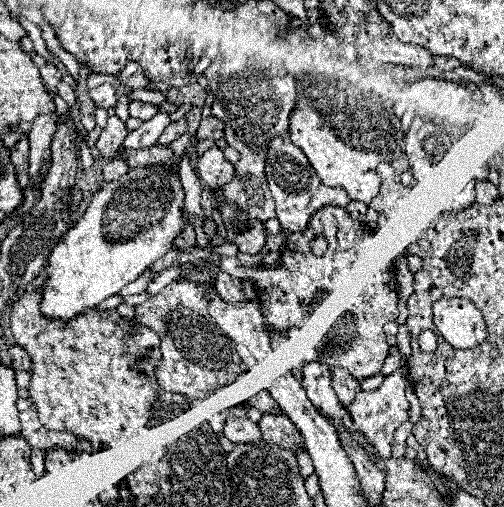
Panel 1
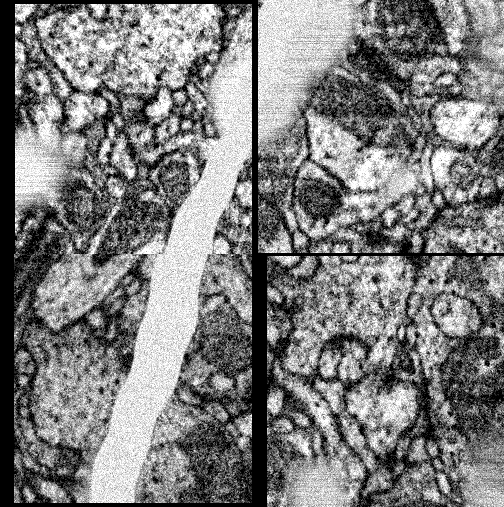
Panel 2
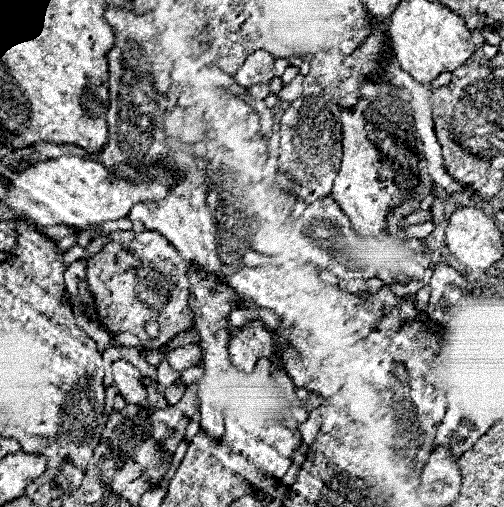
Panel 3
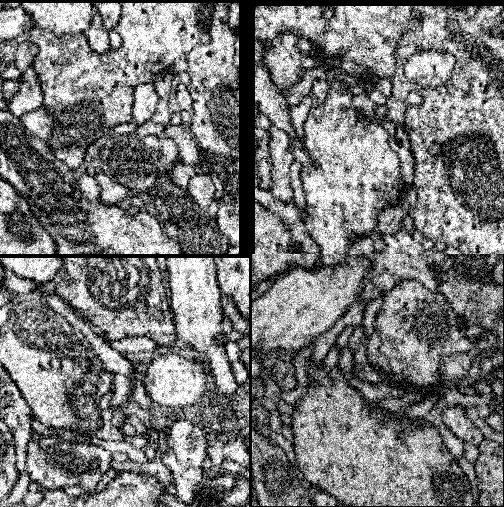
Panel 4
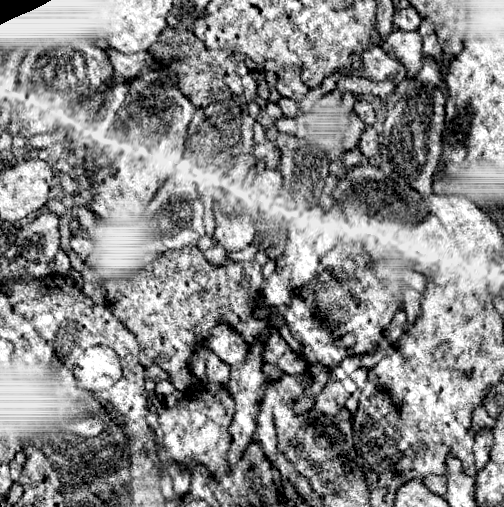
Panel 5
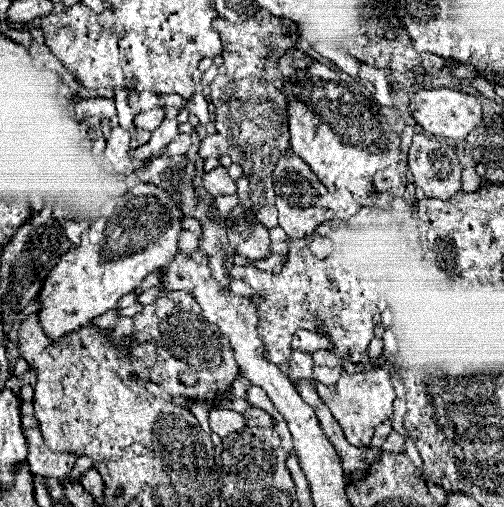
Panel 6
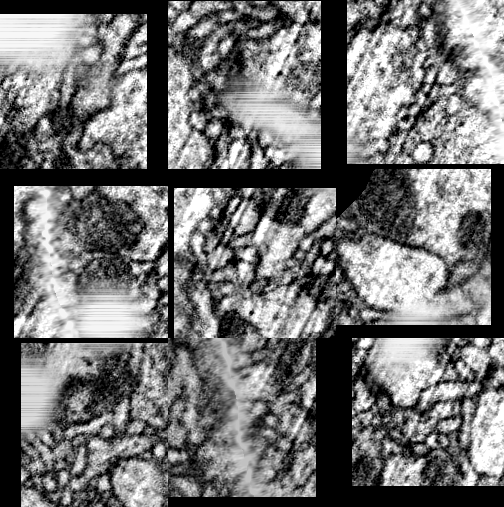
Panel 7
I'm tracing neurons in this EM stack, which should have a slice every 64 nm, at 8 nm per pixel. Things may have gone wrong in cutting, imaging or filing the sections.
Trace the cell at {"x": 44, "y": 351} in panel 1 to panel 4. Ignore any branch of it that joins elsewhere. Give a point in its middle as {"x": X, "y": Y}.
{"x": 398, "y": 479}

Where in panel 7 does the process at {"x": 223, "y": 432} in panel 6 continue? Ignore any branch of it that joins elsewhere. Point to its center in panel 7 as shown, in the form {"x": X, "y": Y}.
{"x": 240, "y": 153}

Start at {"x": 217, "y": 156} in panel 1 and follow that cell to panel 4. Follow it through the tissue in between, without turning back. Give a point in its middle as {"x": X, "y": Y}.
{"x": 202, "y": 188}

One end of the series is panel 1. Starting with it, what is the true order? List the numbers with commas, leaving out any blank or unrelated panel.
1, 6, 2, 5, 3, 4, 7

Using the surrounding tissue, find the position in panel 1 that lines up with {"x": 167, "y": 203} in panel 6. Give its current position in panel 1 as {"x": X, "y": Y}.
{"x": 161, "y": 189}

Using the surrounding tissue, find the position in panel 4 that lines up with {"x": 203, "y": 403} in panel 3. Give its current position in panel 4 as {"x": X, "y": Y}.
{"x": 291, "y": 153}

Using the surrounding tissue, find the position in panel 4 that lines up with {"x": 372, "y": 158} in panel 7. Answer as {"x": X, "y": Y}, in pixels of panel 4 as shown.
{"x": 413, "y": 194}

